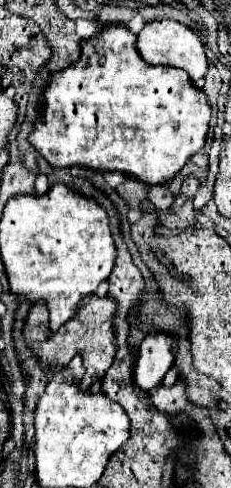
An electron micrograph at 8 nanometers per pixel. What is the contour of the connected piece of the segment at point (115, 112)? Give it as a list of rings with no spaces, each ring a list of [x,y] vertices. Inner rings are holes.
[[[114,25],[112,29],[104,29],[98,41],[82,43],[80,61],[50,77],[48,89],[44,91],[42,123],[36,123],[30,133],[30,143],[52,167],[88,165],[90,169],[122,171],[144,183],[162,185],[206,145],[210,117],[212,107],[208,95],[194,87],[186,71],[154,67],[142,61],[136,49],[136,35],[122,25]]]

